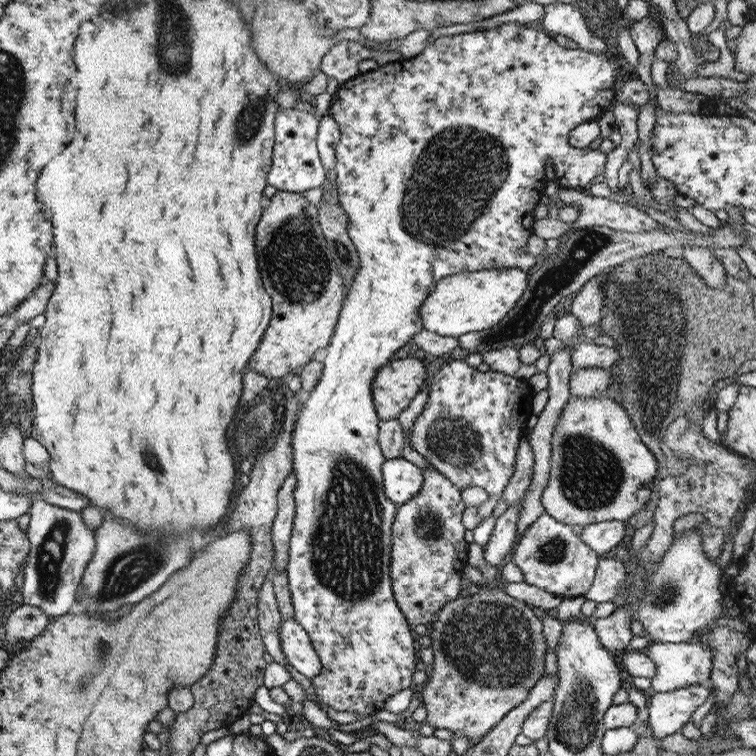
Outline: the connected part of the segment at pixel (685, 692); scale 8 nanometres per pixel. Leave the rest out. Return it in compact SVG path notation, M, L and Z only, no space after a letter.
M706 684L649 693L648 722L657 740L681 731L686 722L691 720L694 711L706 702L708 695L709 687Z

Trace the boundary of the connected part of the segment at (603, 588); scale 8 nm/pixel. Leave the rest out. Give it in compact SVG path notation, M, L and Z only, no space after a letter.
M612 554L601 556L598 562L595 577L585 598L594 602L612 601L618 595L622 581L626 579L626 564L613 560Z

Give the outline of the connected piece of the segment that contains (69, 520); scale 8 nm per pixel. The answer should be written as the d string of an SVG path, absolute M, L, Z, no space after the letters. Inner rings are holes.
M34 500L29 514L27 533L31 550L30 559L24 567L23 604L40 608L46 616L56 618L76 610L76 590L86 565L94 555L96 536L82 520L81 512L58 508L44 500Z

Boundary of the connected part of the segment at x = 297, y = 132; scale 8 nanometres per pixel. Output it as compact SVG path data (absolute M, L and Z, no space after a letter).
M280 108L274 121L276 143L272 153L272 167L268 171L268 184L277 190L303 193L310 188L318 188L326 180L326 167L322 164L317 149L318 118L310 111Z

